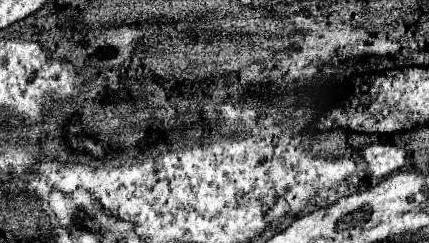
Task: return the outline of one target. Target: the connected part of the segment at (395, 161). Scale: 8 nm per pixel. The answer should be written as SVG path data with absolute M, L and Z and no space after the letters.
M373 143L367 147L359 147L357 153L365 161L365 177L367 179L385 179L391 173L405 167L413 167L413 161L405 153L405 149L389 143Z

